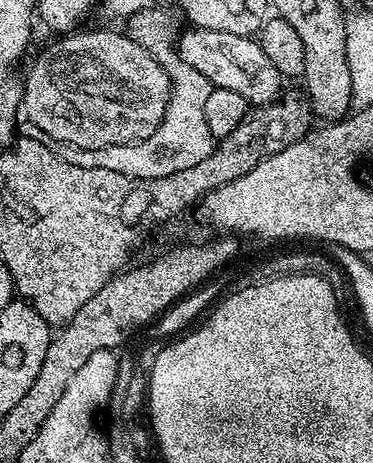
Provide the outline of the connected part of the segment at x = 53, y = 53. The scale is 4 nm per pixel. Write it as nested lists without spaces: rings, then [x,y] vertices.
[[[73,30],[71,33],[64,33],[59,36],[57,43],[52,43],[40,56],[36,59],[36,64],[28,71],[28,80],[23,80],[24,97],[22,100],[22,115],[27,122],[38,125],[38,129],[42,129],[42,133],[50,133],[50,137],[54,141],[58,141],[62,145],[68,143],[72,149],[82,151],[93,151],[94,149],[102,149],[110,145],[122,145],[123,143],[136,143],[140,139],[150,137],[150,133],[154,133],[154,129],[158,129],[158,125],[162,121],[162,117],[166,113],[166,105],[168,98],[172,92],[172,82],[168,79],[168,74],[164,72],[164,66],[144,48],[141,43],[137,43],[131,35],[116,31],[80,31]]]

